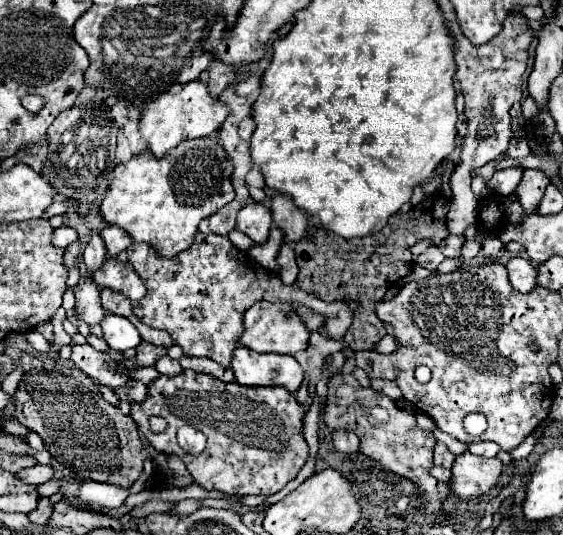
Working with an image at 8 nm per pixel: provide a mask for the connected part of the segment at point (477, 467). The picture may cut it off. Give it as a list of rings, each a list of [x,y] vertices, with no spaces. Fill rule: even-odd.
[[[465,451],[457,455],[457,459],[453,461],[451,467],[453,475],[449,479],[449,485],[459,499],[463,501],[477,499],[497,487],[501,471],[503,471],[503,463],[497,457],[485,459]]]

